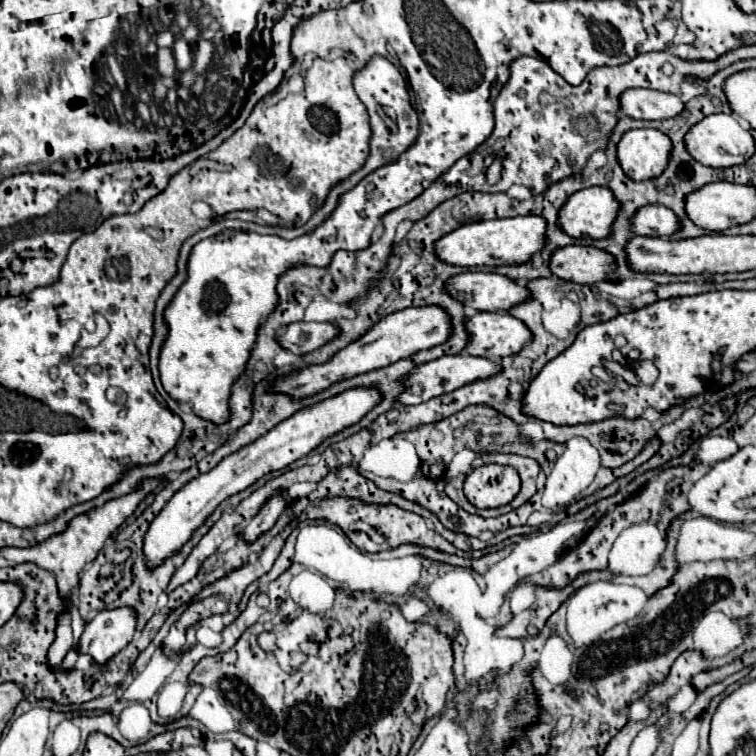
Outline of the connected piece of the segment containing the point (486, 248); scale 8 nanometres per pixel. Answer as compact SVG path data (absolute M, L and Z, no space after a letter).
M517 216L503 220L481 220L463 224L435 240L435 254L441 262L453 266L505 266L527 262L545 244L545 220L537 216Z

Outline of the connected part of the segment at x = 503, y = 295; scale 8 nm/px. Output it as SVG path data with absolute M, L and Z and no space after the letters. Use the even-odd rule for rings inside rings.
M463 272L451 276L445 282L445 290L463 306L483 312L505 312L529 296L525 286L493 272Z

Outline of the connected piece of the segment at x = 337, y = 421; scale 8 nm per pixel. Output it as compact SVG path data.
M373 388L365 390L347 390L345 394L333 396L329 400L323 400L321 404L303 408L295 412L291 418L279 422L273 430L269 430L265 436L257 438L255 442L243 446L241 450L225 456L213 470L199 474L189 484L185 484L161 510L161 514L151 522L147 534L145 534L145 558L149 558L149 566L161 564L165 558L175 554L193 534L201 522L229 496L245 490L255 480L259 480L263 474L269 474L273 470L281 470L301 456L307 456L313 448L317 448L327 436L337 434L345 426L351 426L359 422L377 402L381 400L379 392Z

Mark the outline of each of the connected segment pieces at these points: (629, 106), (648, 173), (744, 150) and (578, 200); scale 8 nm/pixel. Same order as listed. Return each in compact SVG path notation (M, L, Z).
M629 88L619 96L619 114L641 120L673 118L683 110L683 102L675 94L647 88Z
M655 128L627 130L617 144L617 160L635 182L655 178L669 160L669 138Z
M723 112L705 116L701 122L693 124L685 134L685 146L687 146L687 152L697 162L711 168L727 168L727 166L741 164L749 156L753 156L753 150L755 150L753 136L741 128L741 124L735 120L733 114L723 114Z
M591 186L591 188L583 188L579 192L573 192L567 198L563 208L559 210L559 226L571 238L597 240L597 238L609 236L615 216L617 216L617 202L613 202L613 194L609 194L609 188Z

